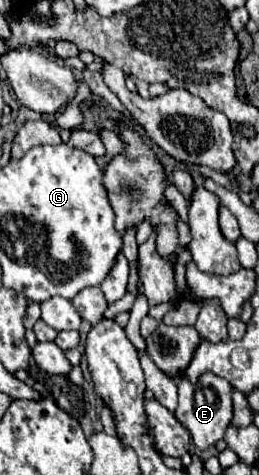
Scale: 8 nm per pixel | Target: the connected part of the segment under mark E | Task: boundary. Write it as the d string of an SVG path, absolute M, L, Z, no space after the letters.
M205 373L195 385L189 381L179 381L179 405L175 409L177 421L189 429L191 439L197 449L209 449L213 447L219 439L223 439L227 427L231 425L233 419L233 403L231 403L231 385L227 379L217 377L213 373Z

